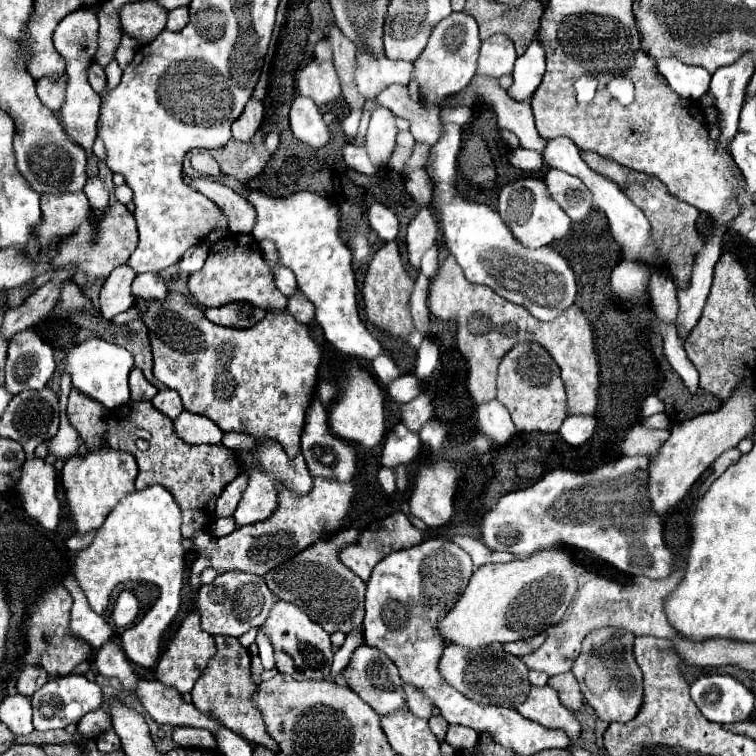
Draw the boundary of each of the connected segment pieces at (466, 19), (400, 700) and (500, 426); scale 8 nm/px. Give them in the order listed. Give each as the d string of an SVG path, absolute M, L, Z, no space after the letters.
M451 13L449 17L440 21L432 31L425 51L415 61L413 79L417 79L419 89L423 89L427 97L431 97L431 101L437 101L437 97L459 93L475 75L479 45L481 39L477 33L477 23L475 19L471 19L471 15Z
M367 643L359 645L351 655L349 665L341 671L341 677L343 677L345 685L351 691L355 691L367 705L371 705L379 715L387 715L391 711L405 707L405 697L403 697L403 687L401 687L403 681L397 673L397 667L377 647L371 647Z
M497 399L479 405L477 423L481 431L497 443L507 443L517 433L507 407L503 407Z

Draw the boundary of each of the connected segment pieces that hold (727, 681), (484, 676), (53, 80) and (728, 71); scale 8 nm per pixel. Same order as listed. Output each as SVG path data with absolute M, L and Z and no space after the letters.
M705 675L691 685L699 711L715 723L743 721L753 711L753 693L731 675Z
M447 645L439 663L439 671L447 679L447 683L451 683L457 691L483 705L517 707L527 699L531 687L527 679L525 663L511 653L501 651L497 645L479 647L475 651L467 651L467 647Z
M51 75L47 79L37 81L37 95L47 109L57 113L59 107L63 107L65 87L67 87L67 75Z
M743 55L743 59L735 61L713 73L711 91L717 99L717 107L721 111L721 135L719 143L729 151L729 141L737 131L739 111L743 107L745 87L755 71L755 63L751 63L751 55Z

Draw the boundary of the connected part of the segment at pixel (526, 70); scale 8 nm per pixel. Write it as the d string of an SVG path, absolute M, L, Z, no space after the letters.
M537 39L529 45L523 57L517 57L513 67L513 85L507 89L509 97L515 101L529 99L539 87L545 73L545 51Z

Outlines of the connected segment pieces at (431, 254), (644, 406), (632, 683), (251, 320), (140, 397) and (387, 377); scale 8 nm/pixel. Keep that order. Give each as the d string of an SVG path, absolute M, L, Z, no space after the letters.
M429 249L421 259L421 271L433 279L435 277L435 271L439 271L439 261L437 261L437 249Z
M649 395L643 403L641 403L641 419L647 419L647 417L651 417L651 415L655 415L655 413L661 413L663 411L663 401L659 399L659 397L655 397L655 395Z
M599 627L599 631L591 631L591 635L587 635L587 639L583 639L583 647L581 647L581 655L577 655L571 671L575 675L575 679L581 685L581 693L585 695L587 703L591 705L591 709L595 711L595 715L601 721L629 721L637 715L641 701L643 701L643 677L641 677L641 669L635 663L633 657L633 639L635 635L631 635L629 631L619 631L617 627Z
M235 301L235 303L227 303L223 307L205 309L205 317L215 325L247 329L247 327L259 323L265 317L265 311L247 301Z
M139 369L131 371L129 389L131 389L131 401L149 401L157 393L157 389L143 377L143 373Z
M379 355L377 359L373 359L371 361L371 367L373 367L373 373L377 375L377 379L383 383L383 385L387 385L387 383L391 383L393 379L397 379L401 373L399 373L399 369L397 369L397 365L393 363L393 359L389 357L389 355Z

